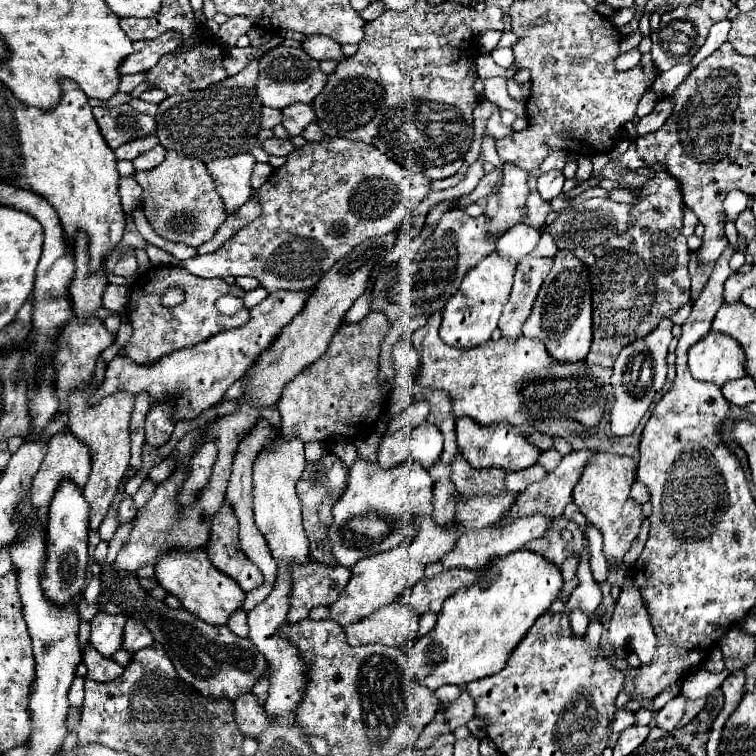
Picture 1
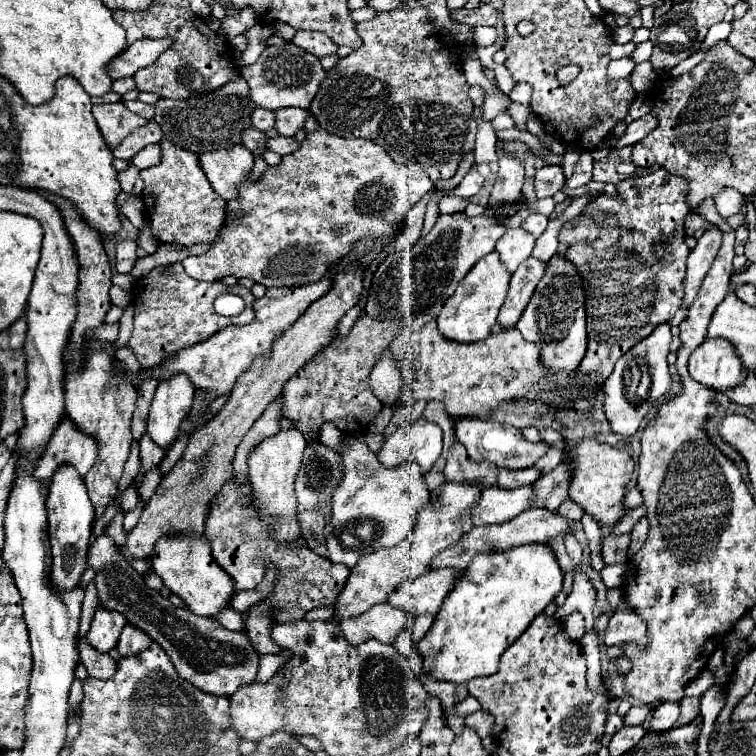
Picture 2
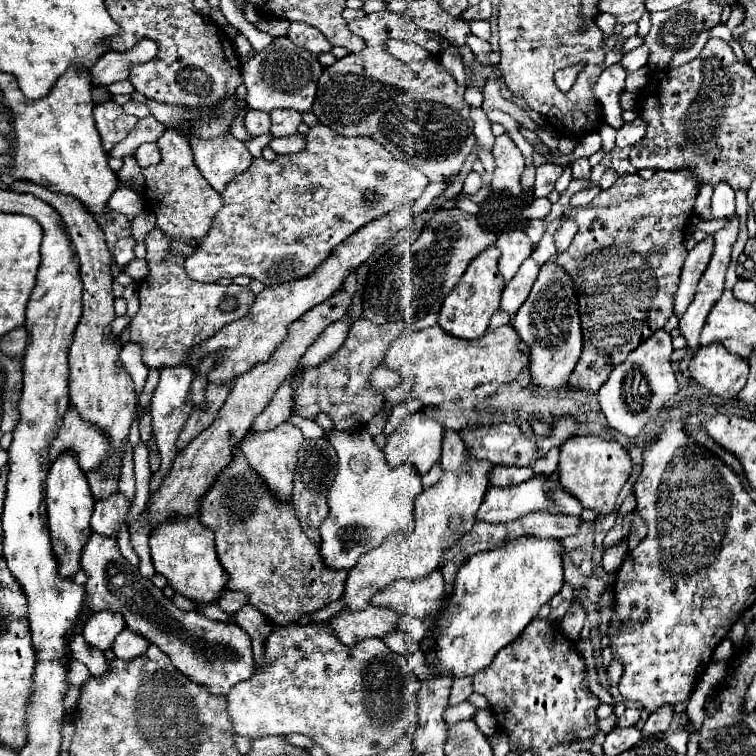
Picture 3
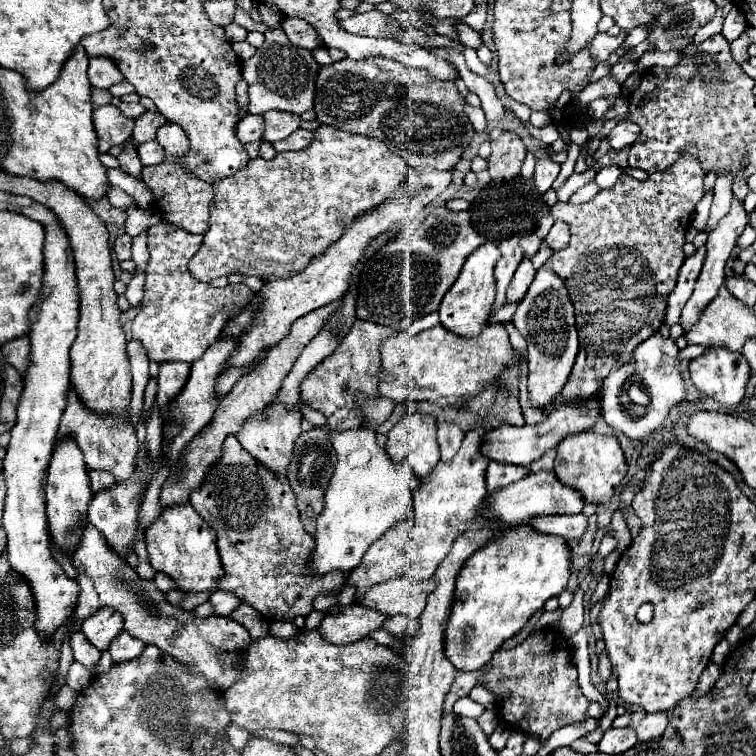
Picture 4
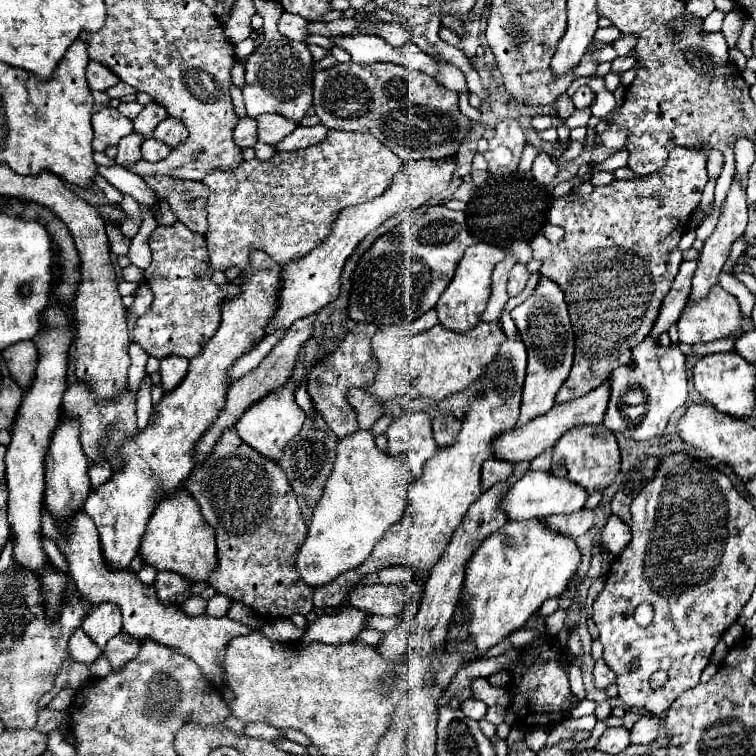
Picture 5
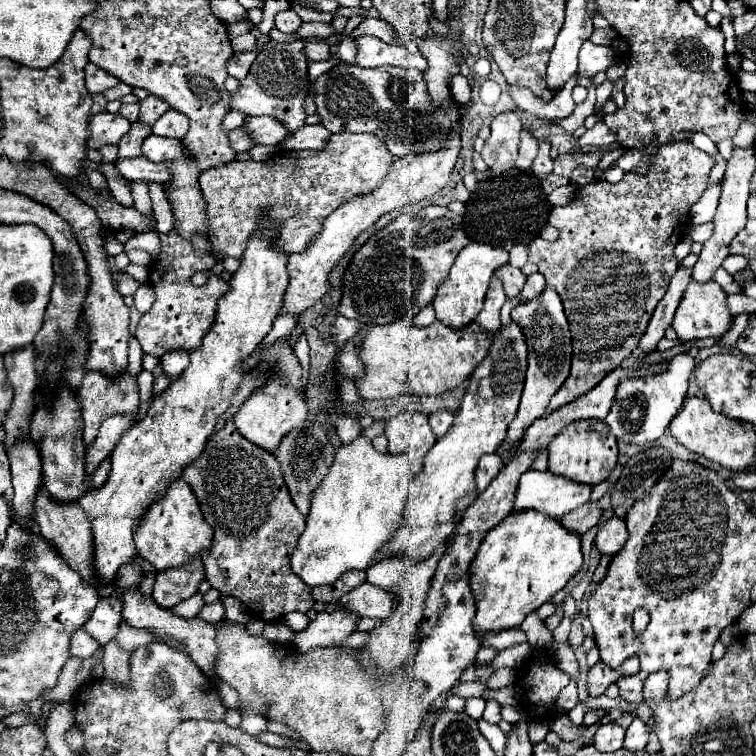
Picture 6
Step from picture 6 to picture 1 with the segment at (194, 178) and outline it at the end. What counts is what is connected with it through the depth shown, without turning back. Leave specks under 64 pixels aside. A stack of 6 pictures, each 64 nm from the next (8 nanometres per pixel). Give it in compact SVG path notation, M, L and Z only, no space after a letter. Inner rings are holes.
M156 144L152 150L140 154L140 158L134 160L134 168L136 170L152 170L152 168L156 168L164 160L164 154L166 154L166 148Z

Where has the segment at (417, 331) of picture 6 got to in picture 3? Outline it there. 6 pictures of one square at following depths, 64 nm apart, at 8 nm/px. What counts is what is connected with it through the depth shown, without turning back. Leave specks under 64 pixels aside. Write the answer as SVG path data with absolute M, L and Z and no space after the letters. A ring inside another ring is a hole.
M438 324L418 330L418 332L404 332L394 342L390 342L384 364L390 370L396 370L400 374L400 384L396 388L386 388L384 398L388 404L396 406L404 400L416 398L424 406L438 406L444 410L456 410L456 408L476 408L486 396L496 392L496 388L504 382L514 382L522 366L528 364L528 354L520 352L516 346L518 334L512 326L500 326L496 330L486 330L486 334L478 340L460 340L450 334L446 334Z

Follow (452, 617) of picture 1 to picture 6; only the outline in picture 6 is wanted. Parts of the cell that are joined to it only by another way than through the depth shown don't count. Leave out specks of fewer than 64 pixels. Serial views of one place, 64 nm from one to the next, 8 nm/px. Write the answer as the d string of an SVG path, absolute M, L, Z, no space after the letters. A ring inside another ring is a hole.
M510 512L480 544L472 562L472 594L476 600L474 628L478 638L490 630L518 626L526 614L548 602L582 566L580 536L560 526L558 520L534 512Z

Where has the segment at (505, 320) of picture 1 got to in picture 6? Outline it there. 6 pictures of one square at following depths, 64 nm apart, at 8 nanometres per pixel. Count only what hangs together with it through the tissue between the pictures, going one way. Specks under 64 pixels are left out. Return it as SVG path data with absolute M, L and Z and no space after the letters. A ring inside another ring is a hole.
M510 264L502 266L502 268L496 272L496 276L500 278L500 282L502 282L502 286L504 286L504 294L506 294L508 298L518 296L518 294L522 292L524 282L526 282L526 276L522 274L522 270L518 270L518 268L510 266Z

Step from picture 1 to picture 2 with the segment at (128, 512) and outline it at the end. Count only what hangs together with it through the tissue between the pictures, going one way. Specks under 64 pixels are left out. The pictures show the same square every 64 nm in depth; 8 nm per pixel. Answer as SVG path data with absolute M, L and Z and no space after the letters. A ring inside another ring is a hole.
M130 484L124 492L122 492L122 508L124 508L124 512L128 512L128 510L132 510L134 506L136 506L136 502L138 502L138 492L136 492L136 488Z

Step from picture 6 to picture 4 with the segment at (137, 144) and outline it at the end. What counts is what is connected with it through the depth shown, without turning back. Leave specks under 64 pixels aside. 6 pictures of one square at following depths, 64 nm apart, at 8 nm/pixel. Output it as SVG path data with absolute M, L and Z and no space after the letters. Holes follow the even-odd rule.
M124 142L124 150L120 152L118 156L118 162L120 162L120 168L132 176L138 176L140 178L140 172L142 172L142 164L140 164L140 158L136 154L136 146L132 146L132 142Z

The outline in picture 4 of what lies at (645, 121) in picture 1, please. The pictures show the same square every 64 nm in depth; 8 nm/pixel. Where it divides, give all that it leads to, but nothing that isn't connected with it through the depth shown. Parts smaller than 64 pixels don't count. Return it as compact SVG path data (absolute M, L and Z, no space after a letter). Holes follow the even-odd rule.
M618 122L614 126L614 130L606 136L608 144L614 148L614 150L622 150L626 146L630 146L636 138L638 138L638 132L640 128L636 124L630 124L630 122Z

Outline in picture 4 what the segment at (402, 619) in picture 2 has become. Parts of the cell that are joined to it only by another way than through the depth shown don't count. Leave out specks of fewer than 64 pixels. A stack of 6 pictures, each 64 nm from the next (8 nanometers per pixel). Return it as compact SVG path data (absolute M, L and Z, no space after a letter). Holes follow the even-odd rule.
M360 604L342 608L340 614L326 614L318 626L320 636L330 644L350 644L366 638L372 630L378 630L386 620L384 614L368 610Z

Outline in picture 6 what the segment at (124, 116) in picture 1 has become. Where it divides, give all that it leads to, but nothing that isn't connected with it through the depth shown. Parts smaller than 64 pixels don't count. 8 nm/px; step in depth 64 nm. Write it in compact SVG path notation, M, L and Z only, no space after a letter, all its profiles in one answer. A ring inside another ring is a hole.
M100 112L90 118L90 138L86 140L88 148L98 150L104 144L118 144L120 138L130 130L130 122L120 114Z

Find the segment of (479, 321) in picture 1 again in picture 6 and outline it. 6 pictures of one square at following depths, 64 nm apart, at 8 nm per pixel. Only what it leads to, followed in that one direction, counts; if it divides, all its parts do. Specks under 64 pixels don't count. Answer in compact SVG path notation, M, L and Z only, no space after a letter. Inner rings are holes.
M472 242L464 246L448 272L448 278L436 290L436 298L432 302L436 310L436 318L442 324L452 326L452 328L462 328L470 324L482 310L482 302L484 302L494 270L506 262L508 262L508 252L504 248L494 248L488 244L480 244L480 242Z

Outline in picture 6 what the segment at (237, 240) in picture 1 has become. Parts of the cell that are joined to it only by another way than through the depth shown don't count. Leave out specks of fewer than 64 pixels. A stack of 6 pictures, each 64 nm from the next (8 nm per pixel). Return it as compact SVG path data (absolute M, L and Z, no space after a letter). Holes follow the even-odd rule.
M332 134L328 146L324 150L312 152L312 150L280 150L276 156L264 160L264 162L230 162L220 168L204 170L200 174L200 188L204 192L204 198L208 202L208 216L210 216L210 226L212 226L212 244L220 258L234 256L242 258L246 242L250 234L256 230L256 220L264 208L270 208L270 216L280 224L280 236L278 242L284 252L302 252L310 244L310 240L322 230L322 222L348 198L354 194L360 194L362 190L362 176L364 176L364 192L374 190L382 178L386 176L388 168L392 164L392 154L372 134Z

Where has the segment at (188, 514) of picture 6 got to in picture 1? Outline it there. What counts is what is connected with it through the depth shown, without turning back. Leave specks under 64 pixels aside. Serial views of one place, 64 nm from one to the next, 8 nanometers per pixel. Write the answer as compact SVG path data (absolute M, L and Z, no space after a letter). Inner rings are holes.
M198 546L196 550L176 550L176 554L164 554L164 558L156 562L156 578L160 586L174 594L188 612L196 614L208 624L226 624L230 614L238 610L244 600L240 586L212 566L204 546Z

